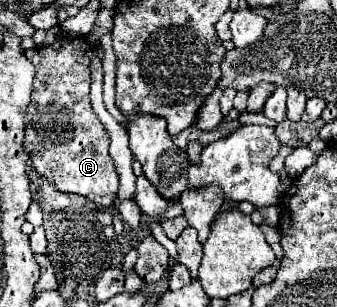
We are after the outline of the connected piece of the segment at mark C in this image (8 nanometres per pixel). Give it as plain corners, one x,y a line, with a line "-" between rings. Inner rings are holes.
65,38
65,40
55,40
49,46
41,48
31,48
25,52
25,56
35,64
35,90
31,94
31,104
27,108
29,118
33,120
33,126
25,130
25,140
23,148
27,148
27,154
31,156
31,166
35,172
45,176
49,182
57,186
61,192
73,192
89,198
91,202
99,206
111,206
117,198
119,190
119,176
115,172
113,160
109,156
109,134
97,114
91,108
89,102
89,62
93,54
97,52
97,46
93,46
87,38

